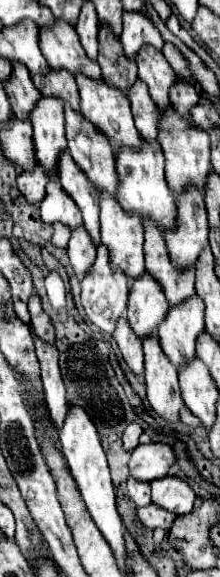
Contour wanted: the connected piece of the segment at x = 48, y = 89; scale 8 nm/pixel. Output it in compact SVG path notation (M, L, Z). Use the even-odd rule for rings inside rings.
M50 71L50 75L32 75L34 85L44 97L60 97L70 101L74 109L80 109L80 97L76 89L76 81L66 71Z

